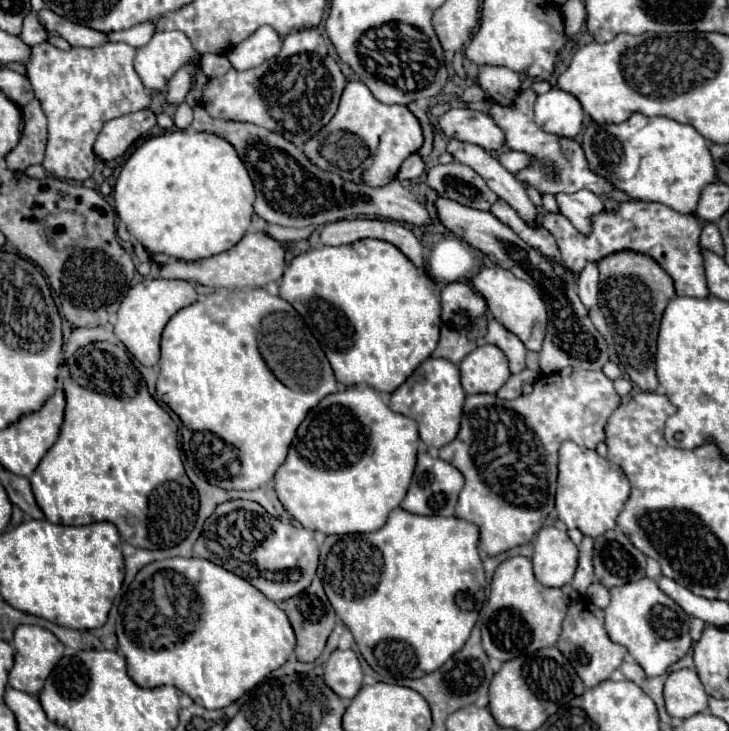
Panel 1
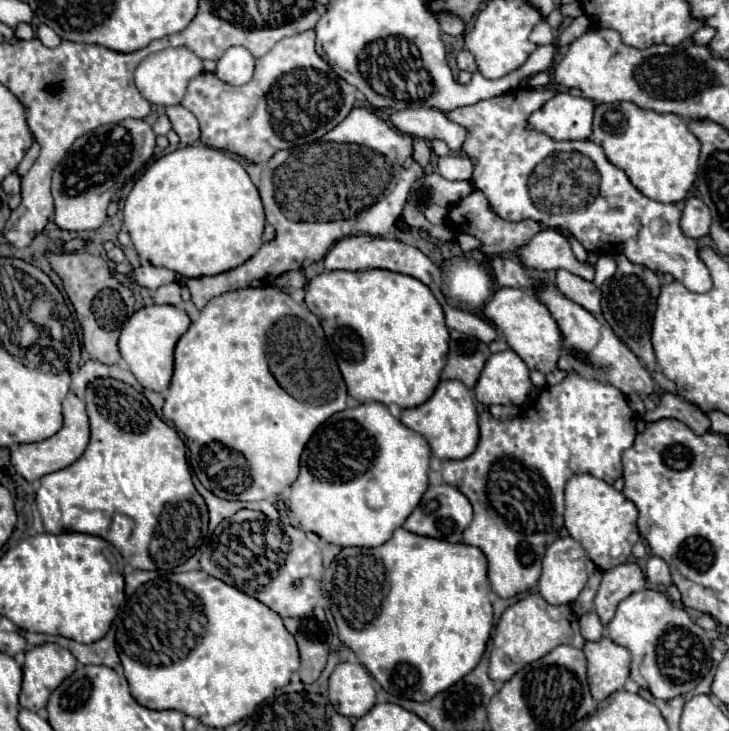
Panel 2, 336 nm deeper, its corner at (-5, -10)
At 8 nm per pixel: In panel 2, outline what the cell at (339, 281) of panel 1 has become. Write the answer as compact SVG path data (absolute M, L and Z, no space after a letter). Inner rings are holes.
M332 270L308 282L306 306L320 318L352 398L358 402L376 400L386 406L398 404L402 410L420 406L430 398L436 384L440 382L440 372L446 366L450 334L444 324L442 306L426 284L406 274L394 274L390 270Z

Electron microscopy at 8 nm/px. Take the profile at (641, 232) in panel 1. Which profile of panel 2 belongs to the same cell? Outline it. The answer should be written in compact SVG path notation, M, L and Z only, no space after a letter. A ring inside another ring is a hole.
M542 230L530 242L516 248L520 262L532 270L568 270L586 280L594 278L594 270L574 258L568 238L558 230Z

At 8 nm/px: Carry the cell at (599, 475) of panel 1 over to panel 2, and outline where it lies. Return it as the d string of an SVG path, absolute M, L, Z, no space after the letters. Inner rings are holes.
M576 474L565 487L564 527L574 540L578 540L586 556L596 564L598 570L610 570L630 560L632 546L640 540L636 518L636 506L614 486L590 474Z

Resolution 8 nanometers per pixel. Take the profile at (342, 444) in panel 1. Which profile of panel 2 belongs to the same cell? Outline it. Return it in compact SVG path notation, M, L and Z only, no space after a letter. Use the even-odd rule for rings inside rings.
M366 402L356 408L346 408L330 416L308 440L300 460L300 476L290 486L288 508L298 518L302 530L314 532L330 544L340 548L376 548L382 546L382 542L386 542L418 506L428 488L428 464L428 442L414 430L402 426L402 422L388 412L388 406L380 402Z

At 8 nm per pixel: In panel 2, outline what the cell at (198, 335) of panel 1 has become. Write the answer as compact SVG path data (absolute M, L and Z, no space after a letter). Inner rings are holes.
M272 286L244 288L212 298L208 306L200 310L200 318L192 322L188 332L178 340L174 376L165 397L164 416L174 422L176 430L184 432L186 440L192 440L186 442L190 448L190 466L202 486L206 486L206 490L210 490L214 496L224 500L258 500L242 498L252 478L264 490L282 492L298 478L300 454L314 430L334 412L347 408L347 387L336 358L326 342L324 330L320 325L313 328L306 324L308 318L312 318L310 310L302 304L296 304L282 290L276 290ZM278 302L284 302L284 317L278 316ZM220 442L232 450L238 450L244 454L244 458L222 456Z

